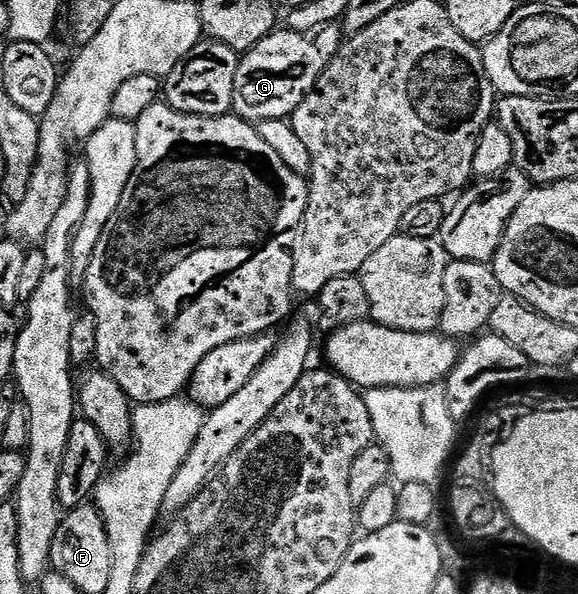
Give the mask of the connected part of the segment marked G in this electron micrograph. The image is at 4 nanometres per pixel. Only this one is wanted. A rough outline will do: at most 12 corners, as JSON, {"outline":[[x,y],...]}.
{"outline":[[276,28],[239,59],[232,111],[290,119],[345,41]]}

